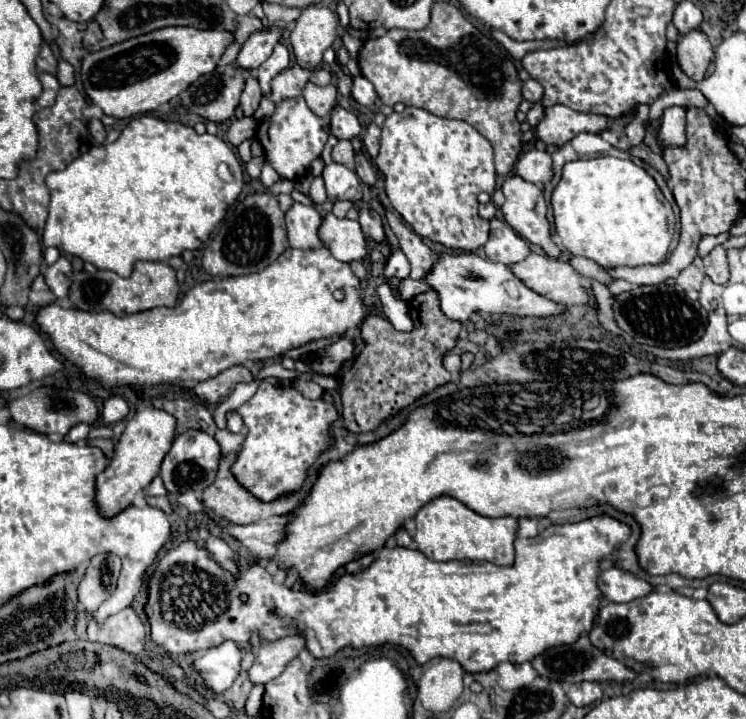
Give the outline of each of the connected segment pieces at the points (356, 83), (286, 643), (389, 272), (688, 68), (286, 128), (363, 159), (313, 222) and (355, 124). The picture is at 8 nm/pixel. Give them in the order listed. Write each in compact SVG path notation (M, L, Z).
M356 76L352 80L352 98L362 106L374 106L376 100L374 86L364 76Z
M294 634L262 644L262 648L258 648L254 666L248 670L252 684L258 682L266 684L268 680L280 676L280 672L284 672L288 662L292 662L304 648L306 648L306 638L302 634Z
M394 250L390 254L390 258L386 260L386 266L384 266L384 278L390 280L390 278L408 278L410 274L410 264L408 264L408 258L404 256L402 250Z
M692 30L678 38L678 64L684 74L696 82L704 80L706 68L714 58L712 44L702 30Z
M304 98L284 100L284 102L280 102L276 106L276 112L270 118L266 118L266 120L262 120L258 124L256 138L264 146L266 160L280 174L280 178L296 182L296 180L300 180L300 178L304 178L308 174L310 162L316 160L322 154L324 144L328 140L328 122L318 118L306 106Z
M362 150L356 152L356 174L358 174L358 178L360 178L364 184L374 186L374 182L376 182L376 170L372 168L370 158L368 158Z
M294 202L290 210L286 212L286 230L288 230L288 240L292 248L320 248L322 242L318 238L318 228L320 228L320 214L316 212L314 206L306 206L300 202Z
M342 106L332 108L332 112L330 112L330 132L332 132L332 136L336 136L338 140L342 140L342 138L350 140L350 138L358 136L360 130L362 130L362 126L352 112L344 110Z

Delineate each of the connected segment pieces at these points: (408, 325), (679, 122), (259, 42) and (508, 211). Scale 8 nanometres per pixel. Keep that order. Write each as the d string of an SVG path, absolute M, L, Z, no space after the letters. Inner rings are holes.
M382 282L378 288L376 288L376 294L380 298L380 304L382 304L382 310L386 314L386 318L390 320L390 324L396 328L396 330L412 330L412 320L408 316L408 310L406 310L406 302L396 298L392 294L392 288L388 282Z
M680 106L664 110L660 132L658 132L662 146L682 146L686 142L686 130L684 130L686 120L684 118L686 118L686 110Z
M262 28L250 34L244 46L240 48L238 66L242 70L256 70L272 54L272 48L280 42L280 36L282 36L280 30L270 28Z
M508 176L506 178L506 182L504 182L504 186L502 186L502 192L504 192L504 196L506 196L506 202L504 202L504 206L500 208L502 210L502 214L504 214L504 220L524 238L524 240L528 240L530 244L534 244L534 246L540 246L550 258L560 258L562 256L562 252L560 252L560 248L556 246L556 242L552 242L552 230L550 230L550 222L548 222L548 218L546 218L546 200L544 200L544 194L542 194L542 190L536 186L536 184L532 184L532 182L526 182L526 180L522 180L520 176Z

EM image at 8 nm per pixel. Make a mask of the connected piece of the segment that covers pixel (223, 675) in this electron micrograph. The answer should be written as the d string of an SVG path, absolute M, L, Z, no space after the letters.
M228 640L198 656L194 660L194 668L202 674L206 686L212 692L222 694L234 684L240 672L240 660L242 660L240 648L236 648L236 642Z

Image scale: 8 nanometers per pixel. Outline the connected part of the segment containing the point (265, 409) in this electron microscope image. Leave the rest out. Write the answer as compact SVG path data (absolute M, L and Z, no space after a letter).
M262 382L256 394L236 412L244 418L246 440L232 472L242 486L264 502L302 486L310 464L322 450L332 446L330 426L338 418L338 412L330 402L322 398L308 400L294 388L280 388L268 382Z

